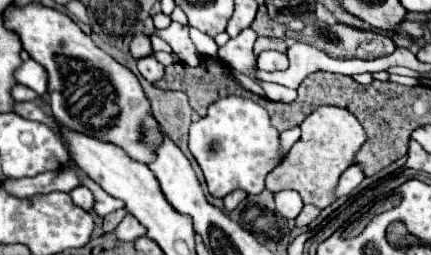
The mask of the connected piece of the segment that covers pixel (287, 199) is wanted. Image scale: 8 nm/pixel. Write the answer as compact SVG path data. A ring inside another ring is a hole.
M282 191L282 193L276 193L274 195L276 199L276 209L282 217L286 219L296 219L304 207L300 195L296 191Z

